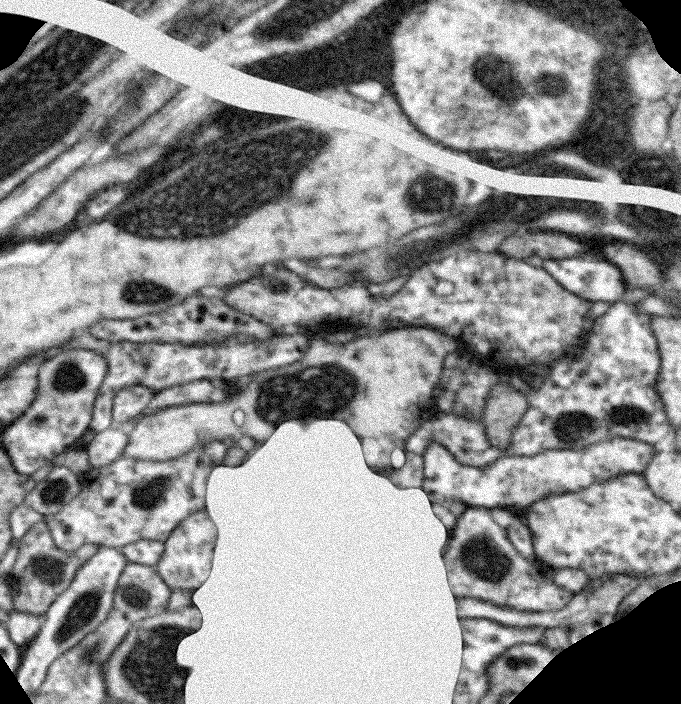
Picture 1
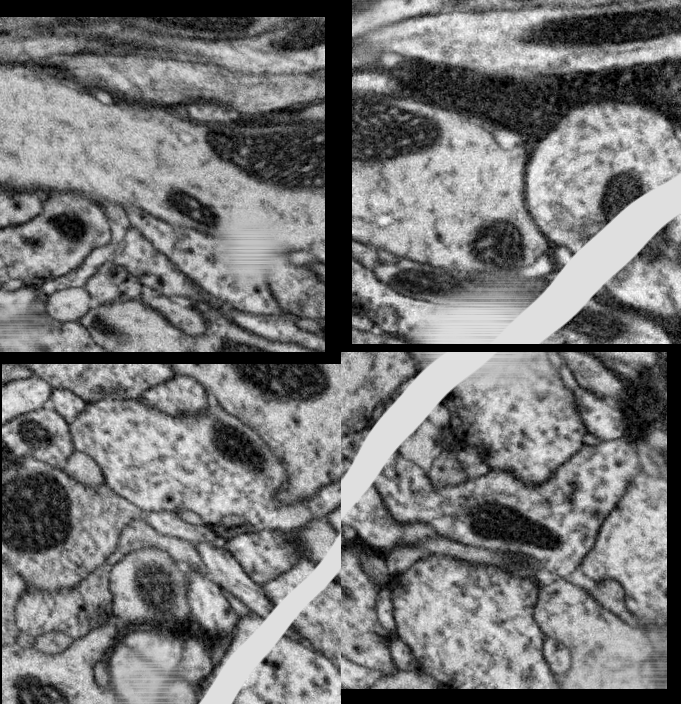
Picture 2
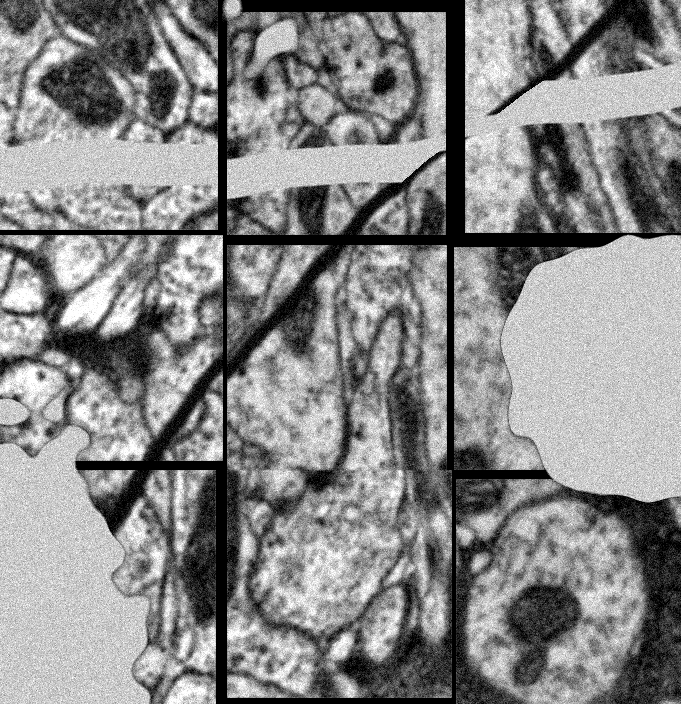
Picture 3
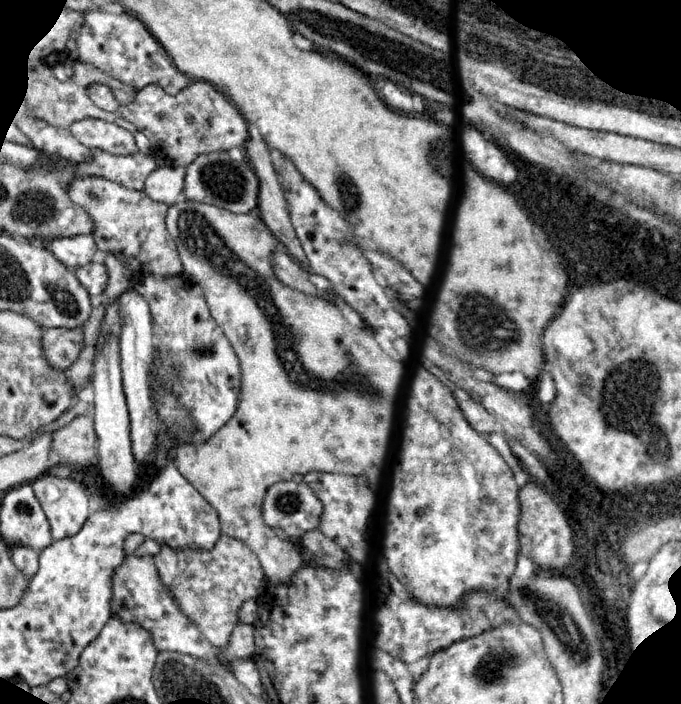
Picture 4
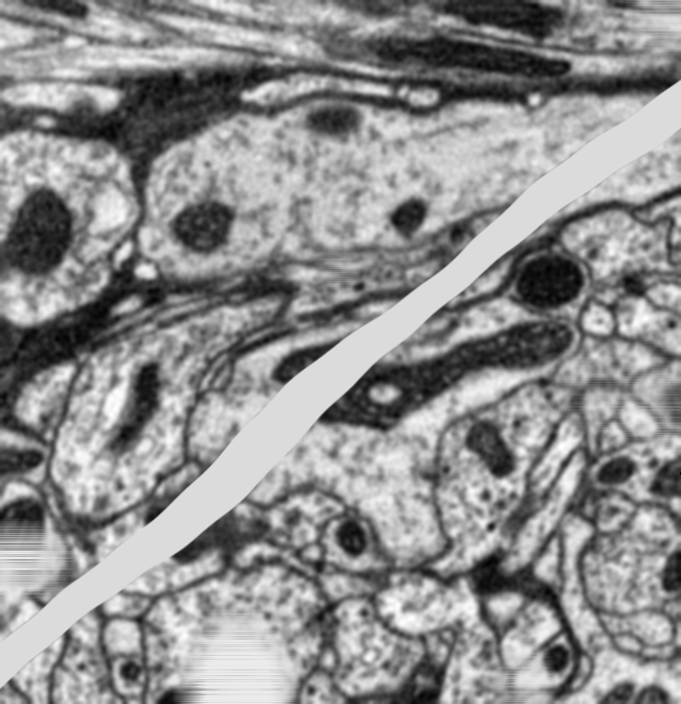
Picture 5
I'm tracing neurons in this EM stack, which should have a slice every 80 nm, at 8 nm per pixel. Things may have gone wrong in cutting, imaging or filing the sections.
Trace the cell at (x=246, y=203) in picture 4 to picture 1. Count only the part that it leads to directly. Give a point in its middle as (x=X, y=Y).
(x=131, y=400)

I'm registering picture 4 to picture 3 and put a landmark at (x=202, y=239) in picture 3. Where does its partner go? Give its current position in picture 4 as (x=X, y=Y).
(x=152, y=354)

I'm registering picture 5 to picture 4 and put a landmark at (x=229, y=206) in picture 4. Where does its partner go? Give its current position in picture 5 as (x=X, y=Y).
(x=531, y=298)

